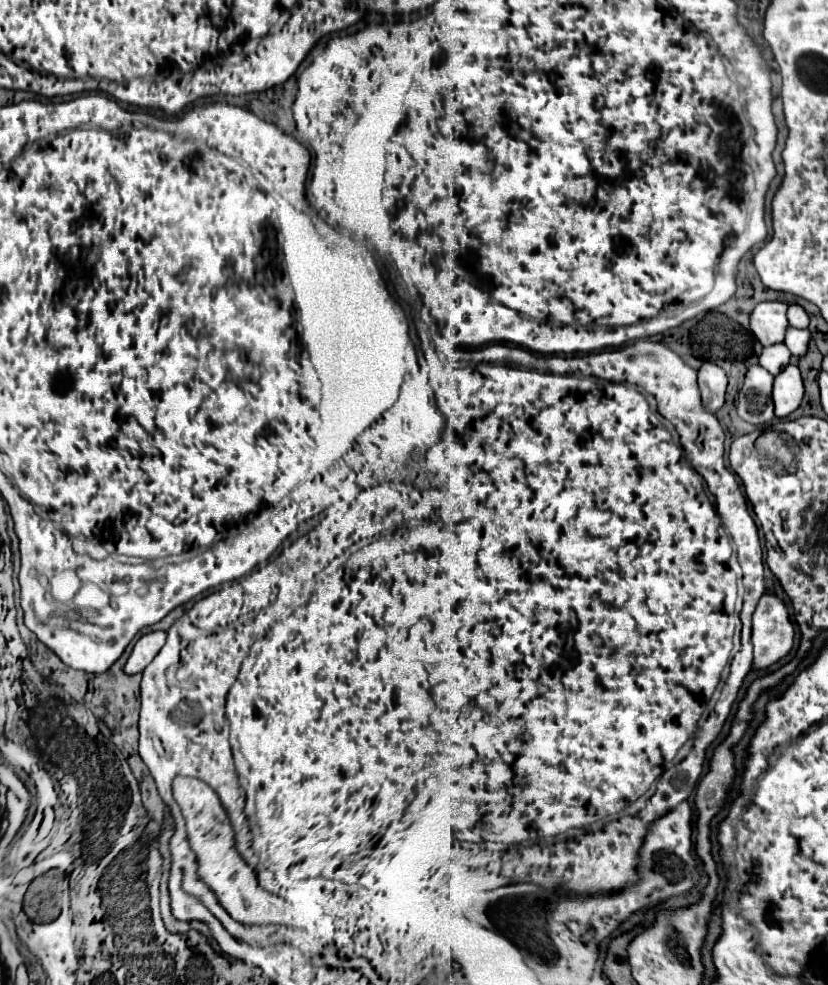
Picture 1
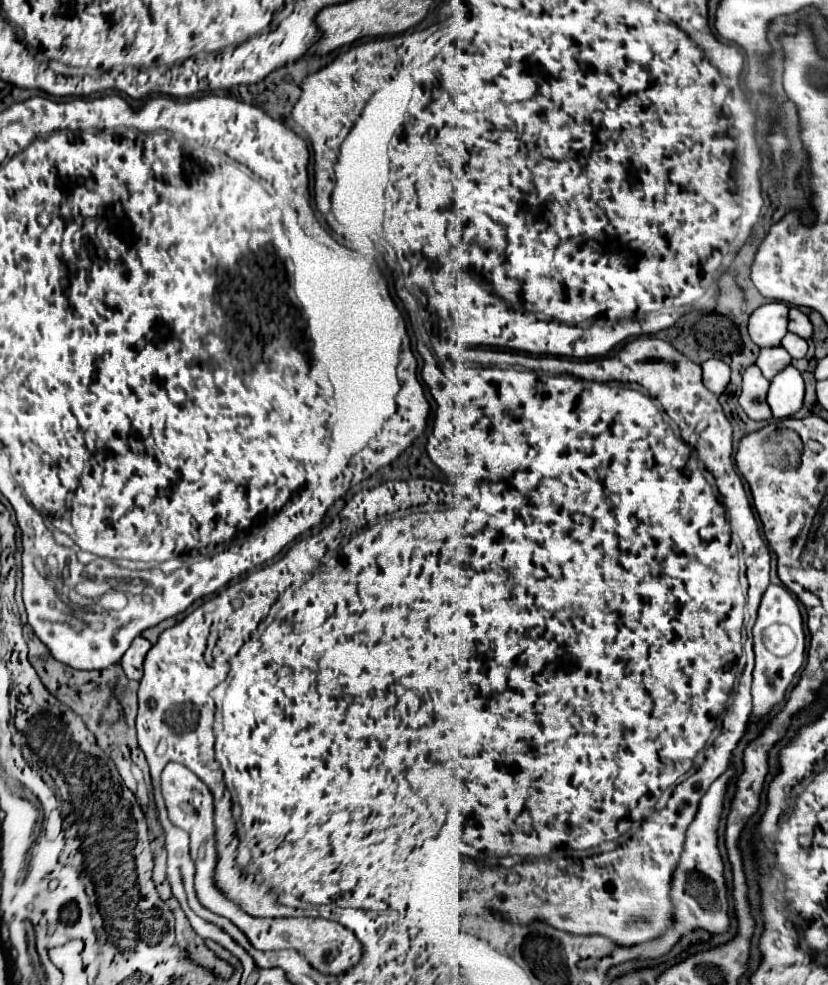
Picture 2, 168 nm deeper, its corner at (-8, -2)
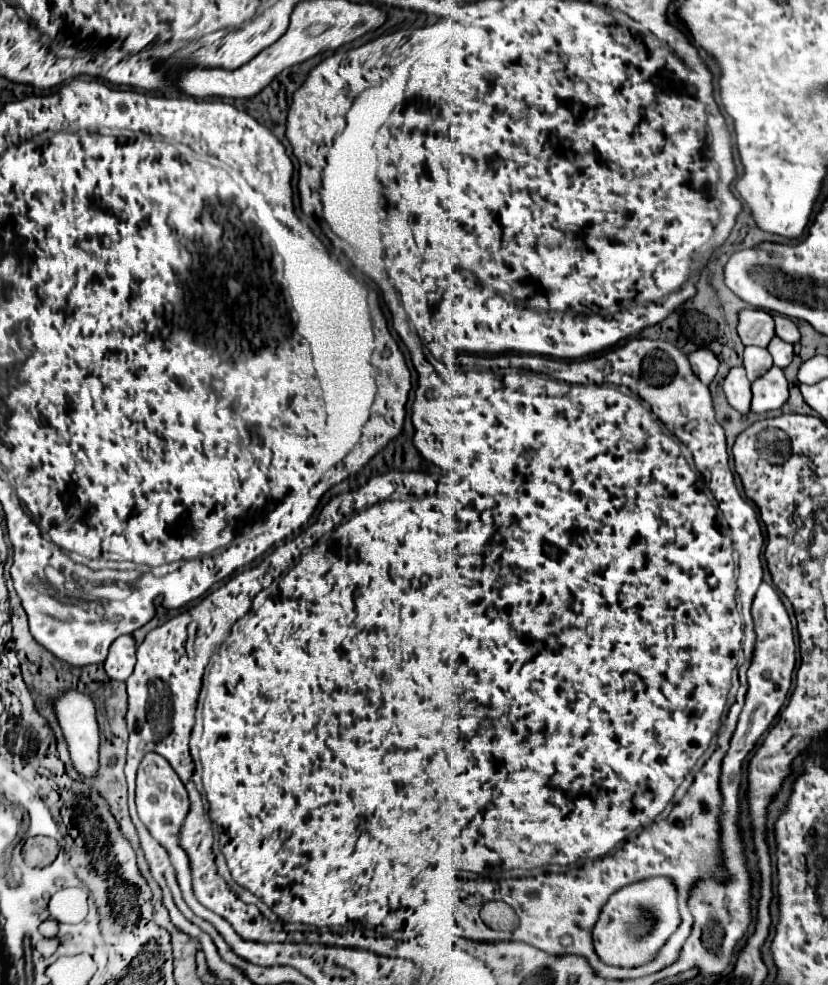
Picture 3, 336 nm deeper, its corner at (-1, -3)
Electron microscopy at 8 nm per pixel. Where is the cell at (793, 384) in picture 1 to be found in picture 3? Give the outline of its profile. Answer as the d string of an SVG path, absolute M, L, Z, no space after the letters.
M772 366L764 376L752 382L752 412L768 412L780 408L788 400L788 382L784 370Z

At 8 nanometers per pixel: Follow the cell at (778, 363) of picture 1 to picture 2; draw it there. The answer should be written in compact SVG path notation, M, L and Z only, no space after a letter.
M773 347L773 349L761 349L757 357L757 367L763 371L767 379L773 379L777 373L781 373L787 365L791 363L789 353L783 347Z

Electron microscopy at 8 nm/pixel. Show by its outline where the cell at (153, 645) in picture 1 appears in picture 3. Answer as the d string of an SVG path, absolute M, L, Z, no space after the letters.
M120 636L112 642L108 658L104 662L106 674L112 680L126 680L136 664L136 642L132 636Z

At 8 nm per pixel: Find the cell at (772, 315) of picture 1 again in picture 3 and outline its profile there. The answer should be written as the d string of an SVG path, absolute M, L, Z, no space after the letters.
M746 308L738 312L738 336L744 346L766 348L774 338L774 320L766 310Z

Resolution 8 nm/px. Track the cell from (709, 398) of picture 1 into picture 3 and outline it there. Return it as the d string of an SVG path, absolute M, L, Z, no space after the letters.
M698 348L696 352L688 354L688 360L692 364L692 370L694 374L704 382L704 384L710 384L712 378L716 376L716 370L718 370L718 360L714 356L714 352L710 348Z

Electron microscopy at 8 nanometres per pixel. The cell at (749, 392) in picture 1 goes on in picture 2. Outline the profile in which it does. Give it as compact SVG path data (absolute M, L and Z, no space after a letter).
M751 365L743 373L743 393L739 397L739 403L753 421L769 421L773 417L767 403L769 385L771 383L763 377L757 365Z

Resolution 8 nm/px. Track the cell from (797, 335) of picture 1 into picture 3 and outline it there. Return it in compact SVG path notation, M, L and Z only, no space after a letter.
M774 336L768 344L768 352L774 360L774 366L778 368L786 368L790 362L792 362L792 356L794 356L794 350L790 344L786 344L784 340L778 340L778 336Z

